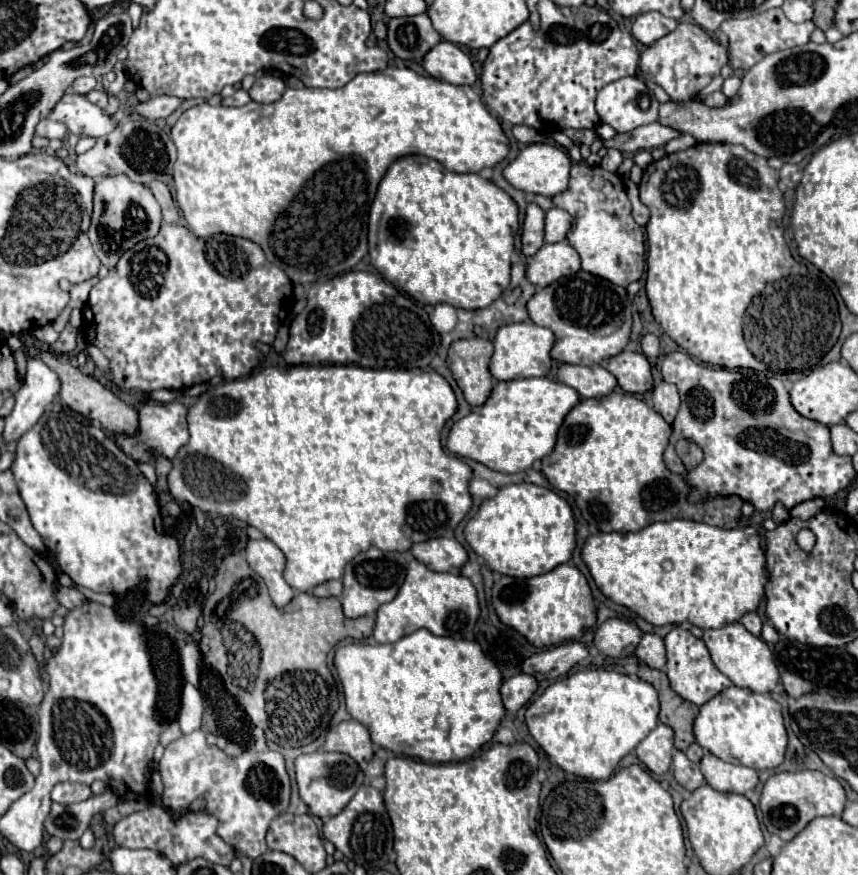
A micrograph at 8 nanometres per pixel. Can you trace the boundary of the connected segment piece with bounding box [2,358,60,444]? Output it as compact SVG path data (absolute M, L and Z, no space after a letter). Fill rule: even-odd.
M28 360L28 372L24 384L16 392L16 404L10 416L6 416L4 428L4 444L16 442L22 434L26 434L38 418L44 414L46 406L56 398L60 390L60 380L56 372L52 372L42 360Z

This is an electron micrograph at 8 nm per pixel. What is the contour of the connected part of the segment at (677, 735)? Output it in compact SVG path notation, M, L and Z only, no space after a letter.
M640 664L638 678L652 684L660 696L660 722L674 730L674 744L678 750L686 750L694 742L692 722L698 714L698 706L682 700L668 684L668 676L662 670L652 670Z

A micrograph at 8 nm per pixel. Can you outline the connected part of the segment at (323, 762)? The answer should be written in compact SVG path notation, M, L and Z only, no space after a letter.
M316 750L312 754L302 754L296 758L294 766L300 798L306 802L308 810L318 818L336 816L350 802L352 794L356 794L356 790L362 786L364 780L364 774L358 768L358 764L350 756L340 752Z

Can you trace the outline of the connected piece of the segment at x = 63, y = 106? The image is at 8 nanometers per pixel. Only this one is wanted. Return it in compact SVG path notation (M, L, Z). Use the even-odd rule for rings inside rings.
M64 94L48 118L66 124L76 136L104 136L116 128L116 122L82 94Z

